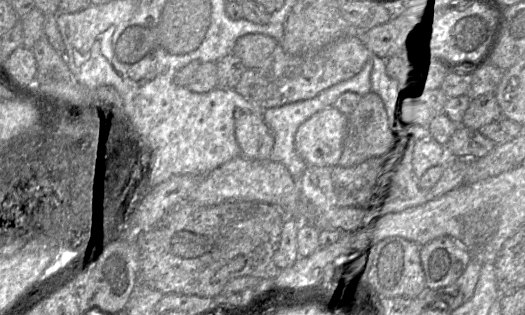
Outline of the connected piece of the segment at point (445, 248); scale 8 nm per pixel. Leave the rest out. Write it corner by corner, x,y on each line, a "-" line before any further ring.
451,236
421,246
420,257
428,289
436,291
457,281
471,262
467,248

